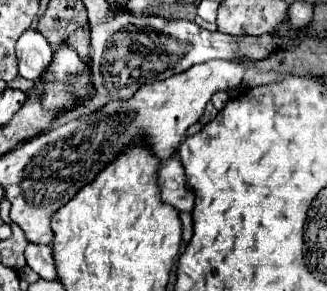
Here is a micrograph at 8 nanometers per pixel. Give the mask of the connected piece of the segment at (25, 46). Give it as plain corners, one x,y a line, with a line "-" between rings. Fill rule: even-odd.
36,29
24,31
16,43
20,75
24,79
36,81
44,73
44,69
50,65
52,53
54,51
52,51
50,43

